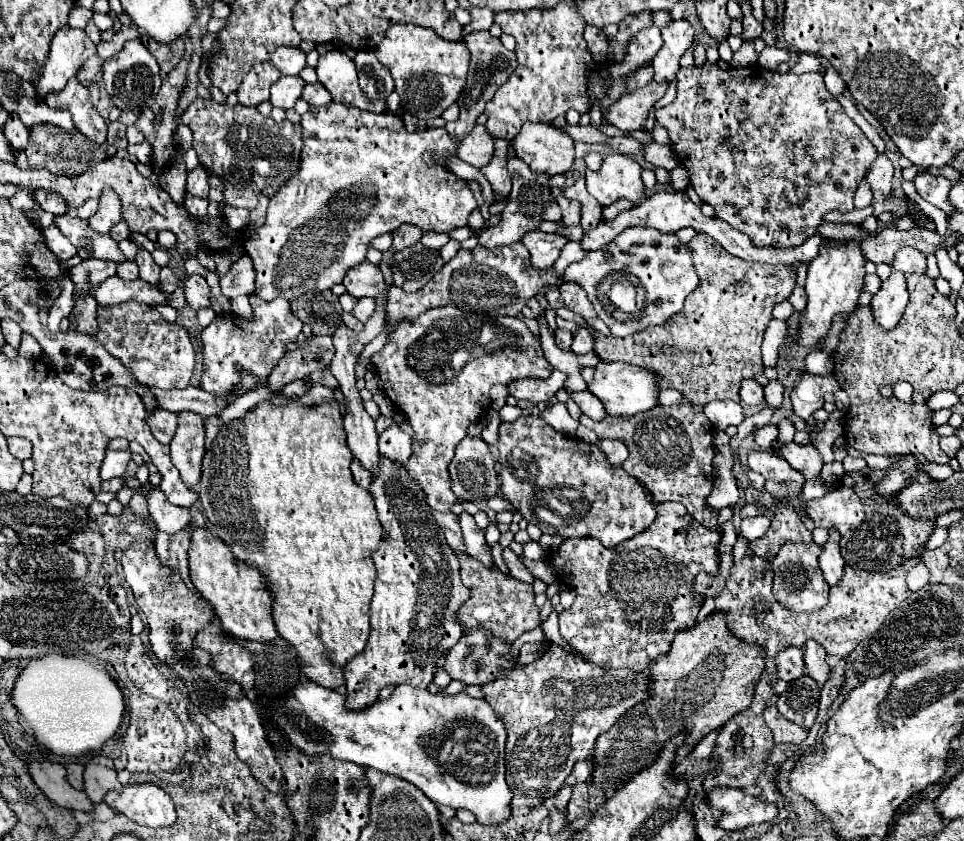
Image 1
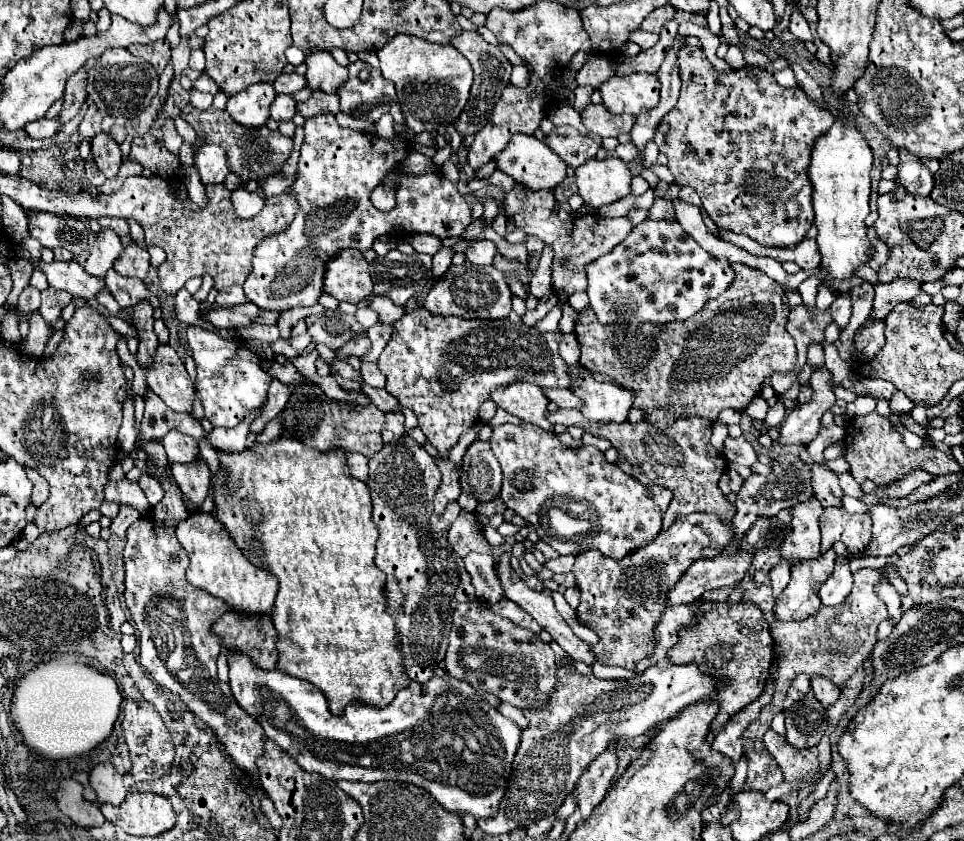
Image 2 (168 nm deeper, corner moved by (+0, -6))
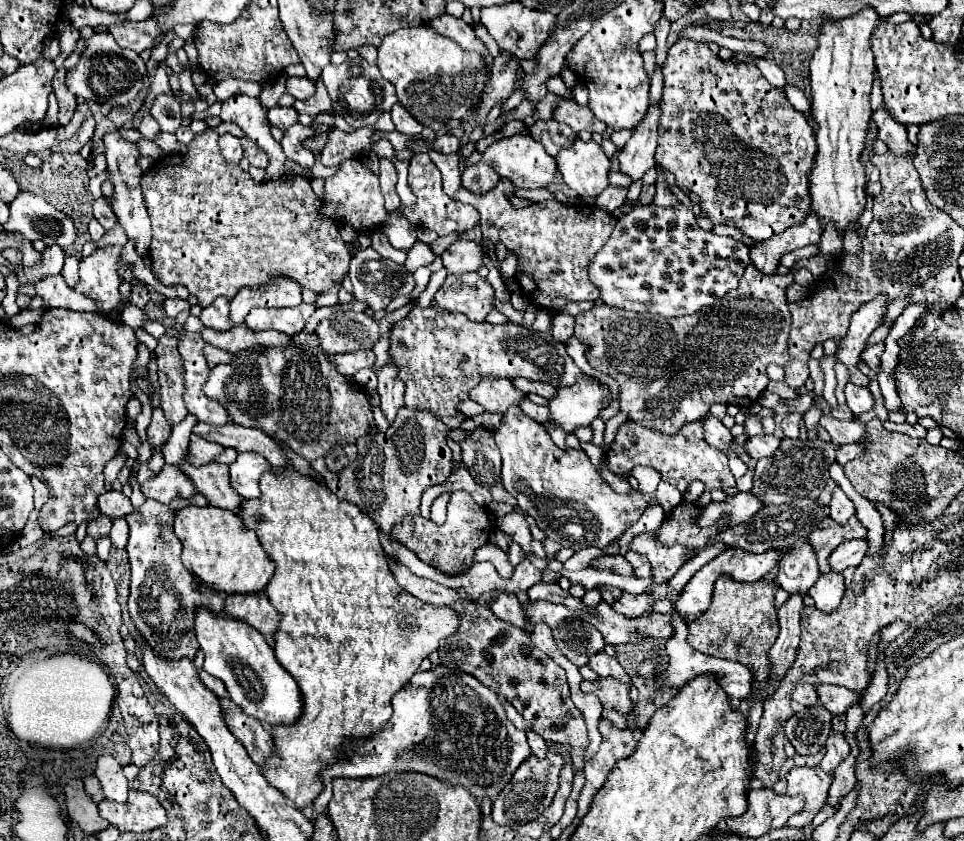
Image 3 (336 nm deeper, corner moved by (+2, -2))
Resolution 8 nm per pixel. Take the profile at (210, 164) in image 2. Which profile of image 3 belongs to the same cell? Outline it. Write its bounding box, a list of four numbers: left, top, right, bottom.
[219,134,243,164]

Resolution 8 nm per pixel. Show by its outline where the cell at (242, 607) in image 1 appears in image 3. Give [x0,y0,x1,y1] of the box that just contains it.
[175,506,275,594]

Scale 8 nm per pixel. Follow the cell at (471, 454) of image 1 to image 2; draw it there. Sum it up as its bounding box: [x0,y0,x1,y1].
[461,442,501,502]

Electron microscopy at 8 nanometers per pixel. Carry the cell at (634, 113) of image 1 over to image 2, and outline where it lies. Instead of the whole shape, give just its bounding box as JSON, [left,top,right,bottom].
[581,104,635,138]

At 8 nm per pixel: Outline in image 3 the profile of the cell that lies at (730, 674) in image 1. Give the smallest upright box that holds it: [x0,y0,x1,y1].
[687,578,779,682]

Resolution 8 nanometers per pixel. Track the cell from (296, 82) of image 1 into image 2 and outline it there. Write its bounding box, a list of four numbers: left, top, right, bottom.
[271,94,297,122]

